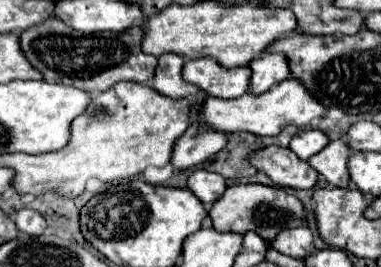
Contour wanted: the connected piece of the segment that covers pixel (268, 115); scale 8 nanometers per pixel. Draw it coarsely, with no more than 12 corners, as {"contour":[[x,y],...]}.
{"contour":[[300,83],[208,97],[198,119],[216,131],[278,135],[322,117]]}

